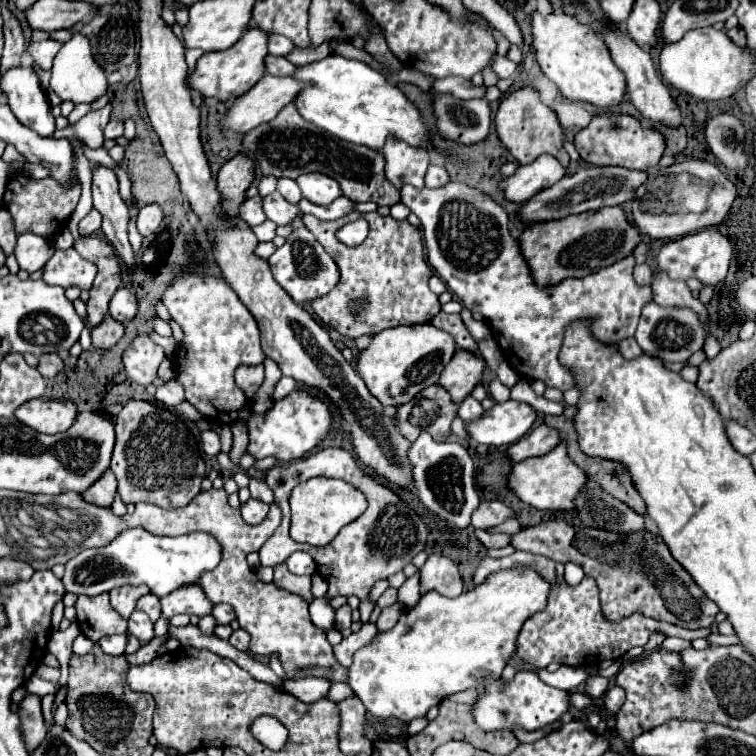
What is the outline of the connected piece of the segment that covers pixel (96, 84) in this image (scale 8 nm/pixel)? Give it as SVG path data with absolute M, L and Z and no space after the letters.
M75 33L71 41L63 43L61 51L55 55L53 69L51 69L51 89L63 99L63 101L73 101L77 103L93 103L97 97L101 97L107 91L107 77L105 71L93 61L89 41L81 35Z

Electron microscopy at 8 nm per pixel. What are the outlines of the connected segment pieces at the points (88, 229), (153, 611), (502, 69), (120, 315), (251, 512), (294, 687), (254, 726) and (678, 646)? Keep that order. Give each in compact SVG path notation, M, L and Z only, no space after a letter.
M91 211L81 223L79 223L79 233L83 235L83 237L89 237L89 235L93 235L95 231L99 231L101 229L101 215L99 215L99 211Z
M143 595L139 601L137 601L137 609L139 611L145 611L149 615L149 619L157 621L161 617L161 607L159 607L159 597L157 595Z
M497 53L493 55L491 71L497 73L499 79L507 79L507 77L511 77L511 75L515 73L515 69L517 69L517 65L515 65L513 61L509 61L507 57L501 57L501 55L497 55Z
M119 287L109 303L109 315L117 321L133 319L137 313L137 299L127 287Z
M249 499L245 505L241 505L241 511L243 511L243 519L249 525L259 525L267 517L269 505L265 505L263 501L257 501L257 499Z
M295 679L293 683L285 683L283 687L287 693L295 695L297 699L313 703L317 699L325 699L331 685L327 679Z
M261 715L261 717L257 717L257 719L251 723L249 731L251 731L251 735L253 735L263 747L267 747L267 749L271 749L271 751L281 751L281 749L285 747L285 743L287 743L287 729L285 729L285 725L283 725L279 719L271 717L271 715Z
M667 637L667 639L663 641L663 645L661 645L663 651L683 651L683 649L687 649L687 647L691 647L689 641L675 639L675 637Z

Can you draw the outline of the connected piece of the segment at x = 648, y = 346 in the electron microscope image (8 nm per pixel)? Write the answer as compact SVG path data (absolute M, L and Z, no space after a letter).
M657 303L645 305L641 313L641 321L635 333L635 339L645 355L657 357L661 361L687 361L693 353L703 347L703 329L699 319L691 309L677 309L677 307L659 307Z

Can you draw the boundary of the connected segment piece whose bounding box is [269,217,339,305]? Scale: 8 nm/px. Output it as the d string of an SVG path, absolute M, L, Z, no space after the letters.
M301 217L293 221L295 233L287 237L285 245L279 247L271 257L269 257L269 267L273 273L273 279L291 295L291 299L299 305L307 305L323 295L327 295L339 281L339 269L335 261L325 253L325 249L317 243L317 239L305 229Z

